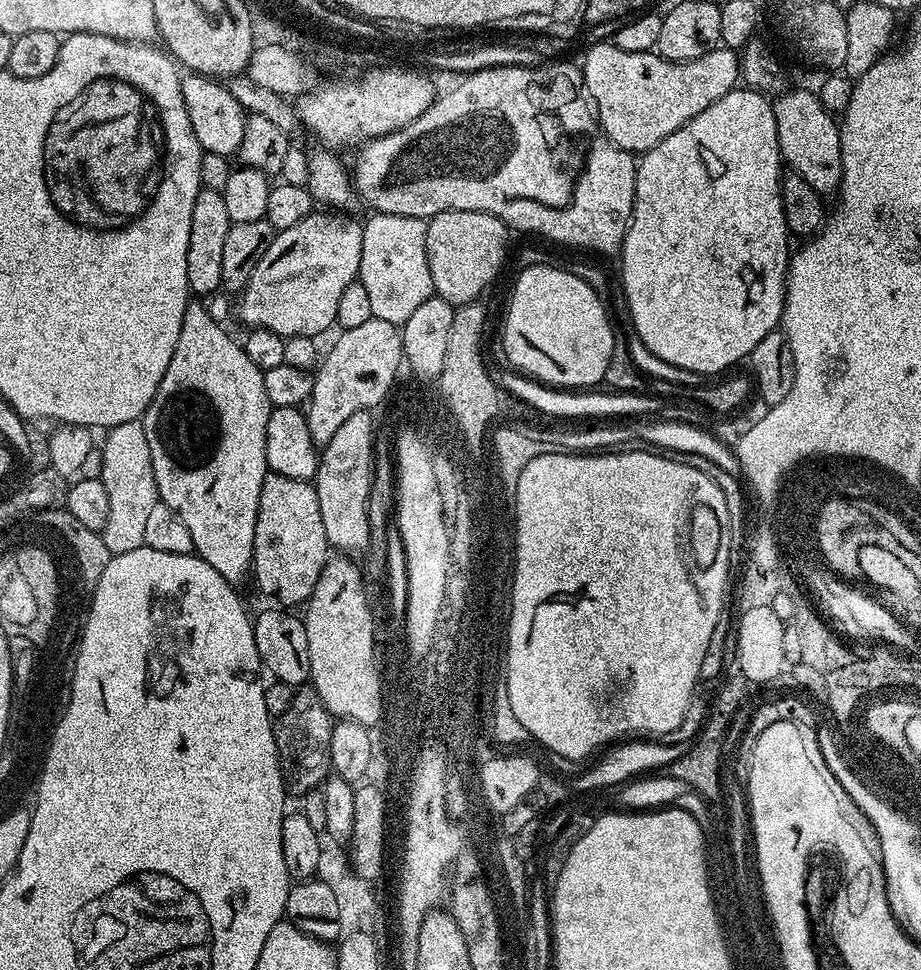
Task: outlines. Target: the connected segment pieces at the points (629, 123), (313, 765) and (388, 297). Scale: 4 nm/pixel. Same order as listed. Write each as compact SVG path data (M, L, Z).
M615 42L592 44L582 63L584 91L587 99L594 105L595 115L602 129L613 144L624 152L643 154L650 151L662 138L674 134L694 114L702 114L706 106L714 106L722 94L737 87L740 75L740 56L733 49L717 46L693 60L668 60L659 52L627 52Z
M305 682L293 691L289 708L282 715L275 717L276 753L280 759L280 773L284 779L284 791L289 797L302 798L307 792L317 791L330 775L332 759L328 753L328 743L332 737L334 717L326 710L320 695L311 683Z
M375 213L363 225L362 259L359 262L358 282L369 293L373 319L402 326L433 293L426 258L425 219L406 215L382 215Z

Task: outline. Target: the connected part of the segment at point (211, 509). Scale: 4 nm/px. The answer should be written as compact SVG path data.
M200 302L189 303L186 314L182 318L182 330L178 334L178 346L174 346L174 358L170 358L170 366L166 366L166 374L162 374L162 382L144 412L142 423L145 428L146 440L149 442L150 458L153 462L154 482L157 483L159 499L181 520L193 539L195 555L203 558L222 578L236 586L239 580L249 575L252 567L252 551L254 550L254 526L258 518L258 498L262 494L262 482L268 477L268 463L266 462L266 422L270 418L273 407L266 398L264 373L244 352L243 343L235 340L202 305Z

